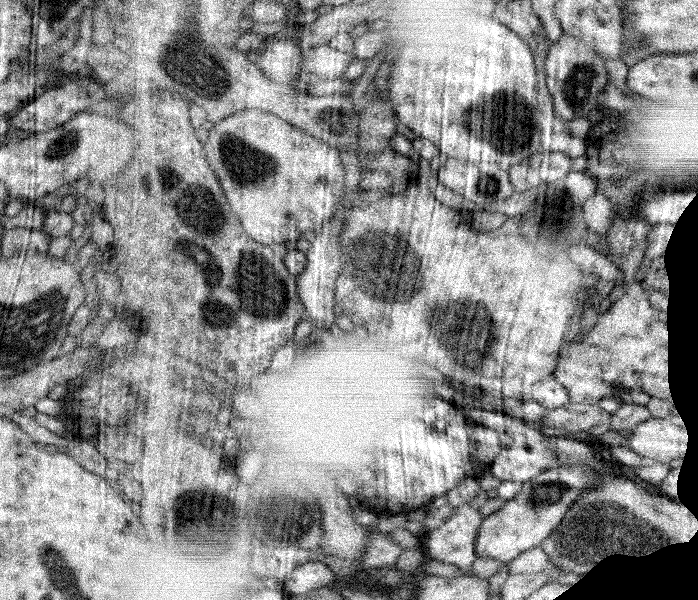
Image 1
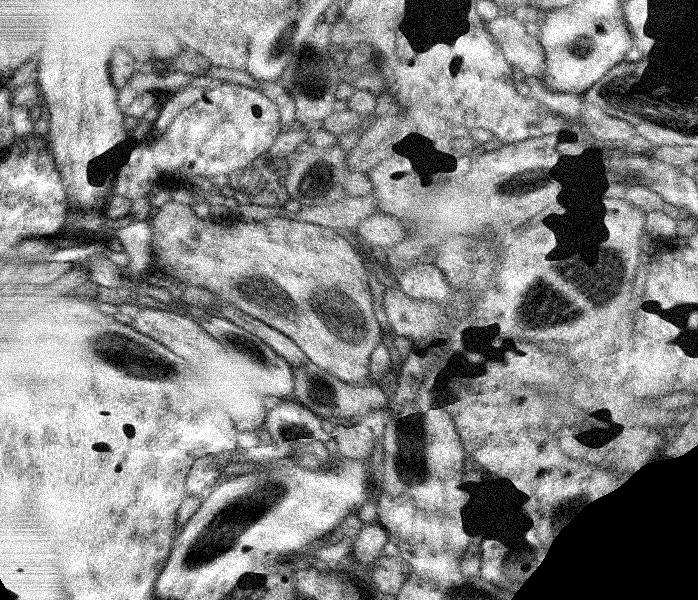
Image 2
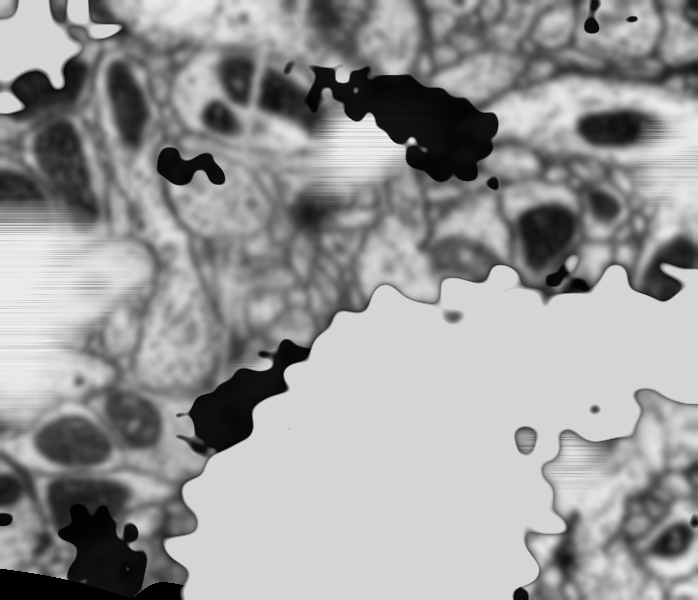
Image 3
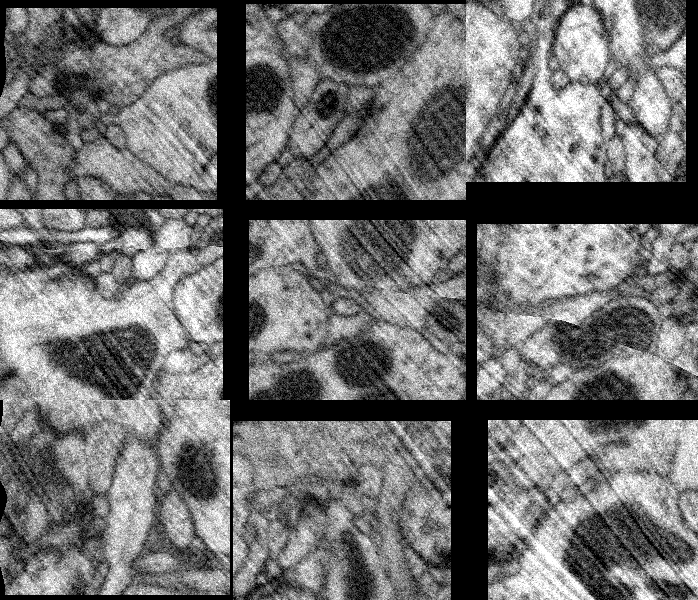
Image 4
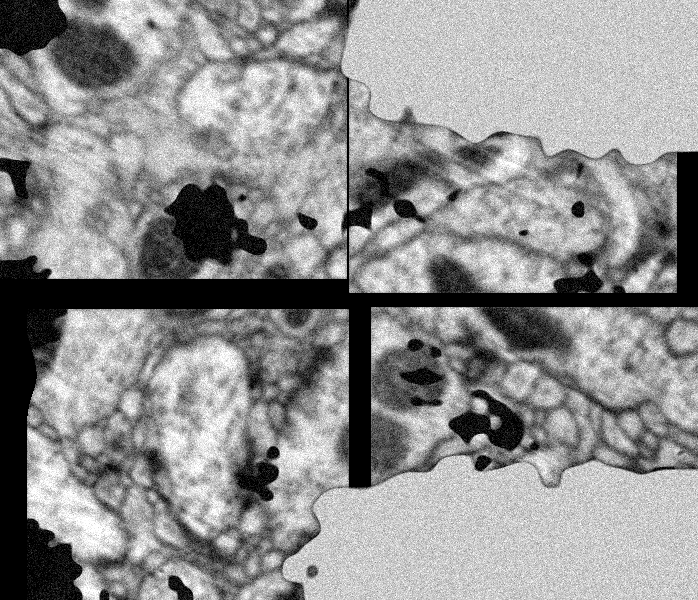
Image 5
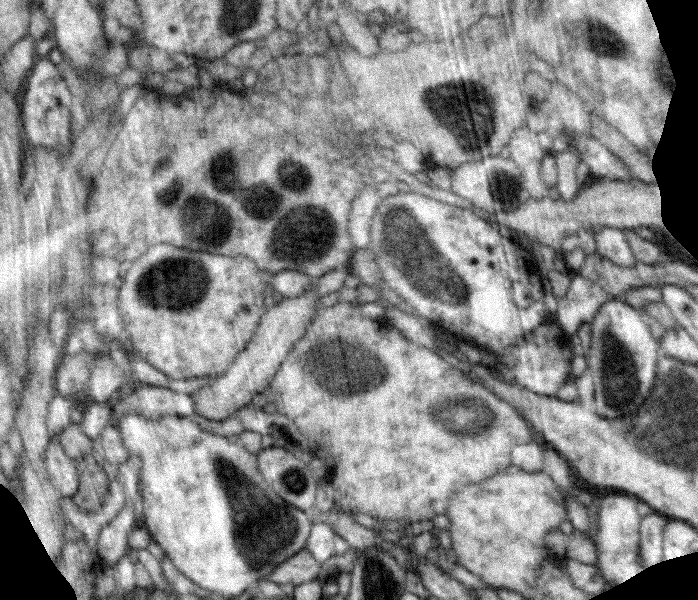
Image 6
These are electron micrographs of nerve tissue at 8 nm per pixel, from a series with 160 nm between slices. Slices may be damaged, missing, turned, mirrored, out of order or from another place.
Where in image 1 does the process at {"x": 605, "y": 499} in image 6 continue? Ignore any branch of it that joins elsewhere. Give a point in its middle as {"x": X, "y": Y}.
{"x": 662, "y": 440}

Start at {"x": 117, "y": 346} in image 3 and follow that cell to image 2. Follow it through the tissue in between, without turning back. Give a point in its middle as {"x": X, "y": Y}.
{"x": 522, "y": 47}

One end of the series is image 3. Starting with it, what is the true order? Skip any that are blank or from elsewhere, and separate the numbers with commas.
3, 2, 5, 4, 1, 6

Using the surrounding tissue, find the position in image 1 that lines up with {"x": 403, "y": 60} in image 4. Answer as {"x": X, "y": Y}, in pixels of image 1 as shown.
{"x": 520, "y": 260}

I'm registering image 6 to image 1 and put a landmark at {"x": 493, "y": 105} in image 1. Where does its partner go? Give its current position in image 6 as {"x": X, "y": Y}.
{"x": 242, "y": 519}

